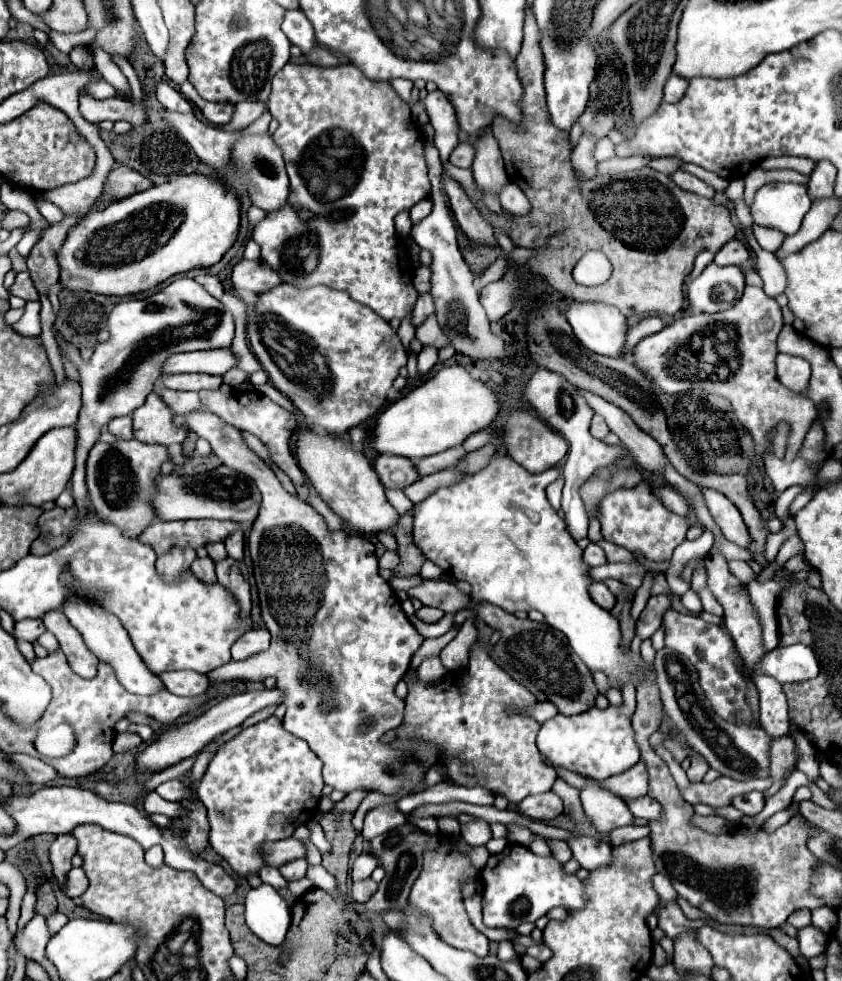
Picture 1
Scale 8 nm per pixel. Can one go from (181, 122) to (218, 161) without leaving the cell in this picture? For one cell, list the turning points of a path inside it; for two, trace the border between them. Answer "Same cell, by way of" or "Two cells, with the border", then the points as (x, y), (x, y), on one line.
Same cell, by way of (206, 154)

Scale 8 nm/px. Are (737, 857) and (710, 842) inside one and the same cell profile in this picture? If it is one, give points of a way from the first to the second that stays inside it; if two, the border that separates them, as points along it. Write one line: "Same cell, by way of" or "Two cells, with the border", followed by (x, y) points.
Same cell, by way of (722, 852)

